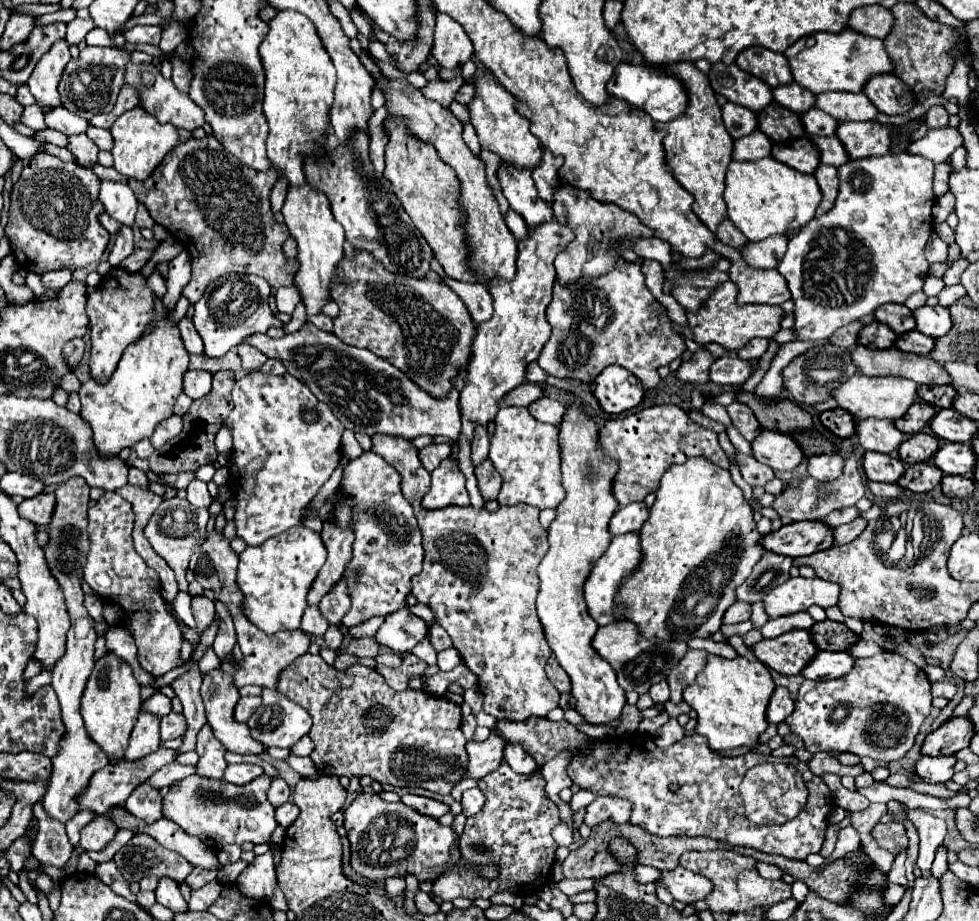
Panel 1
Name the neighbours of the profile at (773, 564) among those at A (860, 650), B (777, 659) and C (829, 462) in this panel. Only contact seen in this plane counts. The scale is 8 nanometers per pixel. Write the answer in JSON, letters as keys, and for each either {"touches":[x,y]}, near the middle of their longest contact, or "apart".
{"A":"apart","B":"apart","C":"apart"}

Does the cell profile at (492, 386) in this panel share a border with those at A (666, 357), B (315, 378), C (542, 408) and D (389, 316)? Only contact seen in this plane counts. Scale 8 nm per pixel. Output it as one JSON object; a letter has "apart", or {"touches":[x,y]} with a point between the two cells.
{"A":{"touches":[547,321]},"B":{"touches":[460,419]},"C":"apart","D":{"touches":[470,345]}}

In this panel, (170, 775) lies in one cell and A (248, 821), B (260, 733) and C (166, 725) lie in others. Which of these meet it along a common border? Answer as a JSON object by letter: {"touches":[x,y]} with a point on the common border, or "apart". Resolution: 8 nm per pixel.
{"A":{"touches":[183,778]},"B":"apart","C":"apart"}

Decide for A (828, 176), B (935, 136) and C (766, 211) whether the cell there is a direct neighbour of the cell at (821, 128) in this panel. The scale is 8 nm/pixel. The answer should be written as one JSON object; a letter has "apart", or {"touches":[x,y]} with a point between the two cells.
{"A":"apart","B":"apart","C":"apart"}

